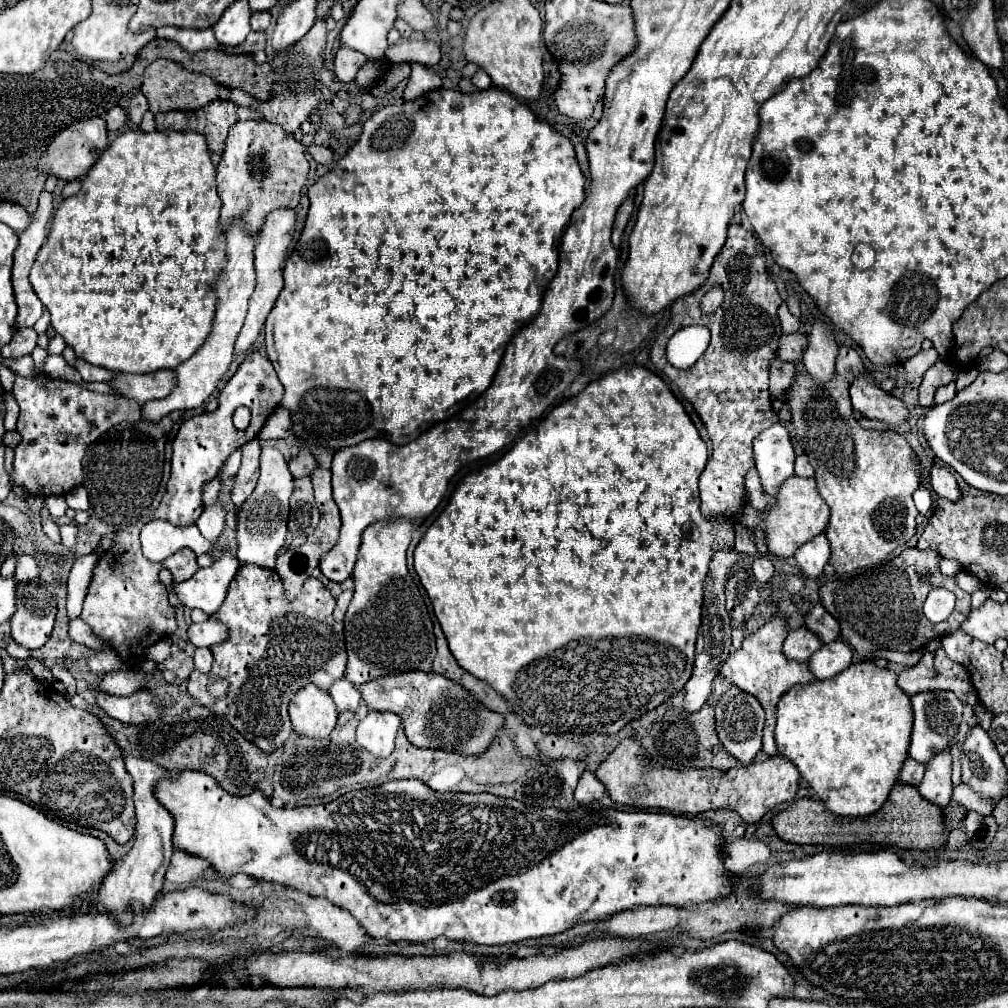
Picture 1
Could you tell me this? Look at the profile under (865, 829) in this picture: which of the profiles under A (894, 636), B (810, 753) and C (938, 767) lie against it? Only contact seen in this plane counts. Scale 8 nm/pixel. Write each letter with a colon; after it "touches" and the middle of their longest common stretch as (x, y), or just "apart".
A: apart
B: touches (855, 816)
C: touches (927, 800)

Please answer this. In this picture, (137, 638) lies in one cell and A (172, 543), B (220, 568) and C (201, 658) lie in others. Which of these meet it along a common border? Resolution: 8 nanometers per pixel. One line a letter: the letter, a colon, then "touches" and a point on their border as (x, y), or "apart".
A: touches (146, 557)
B: touches (188, 579)
C: apart

